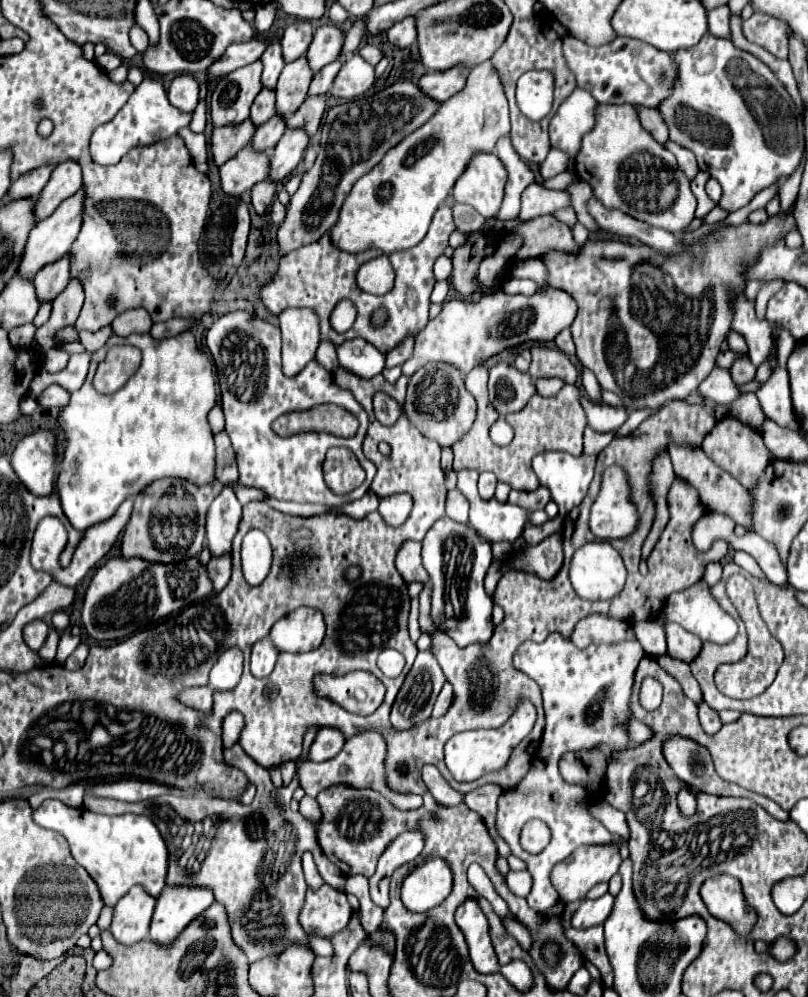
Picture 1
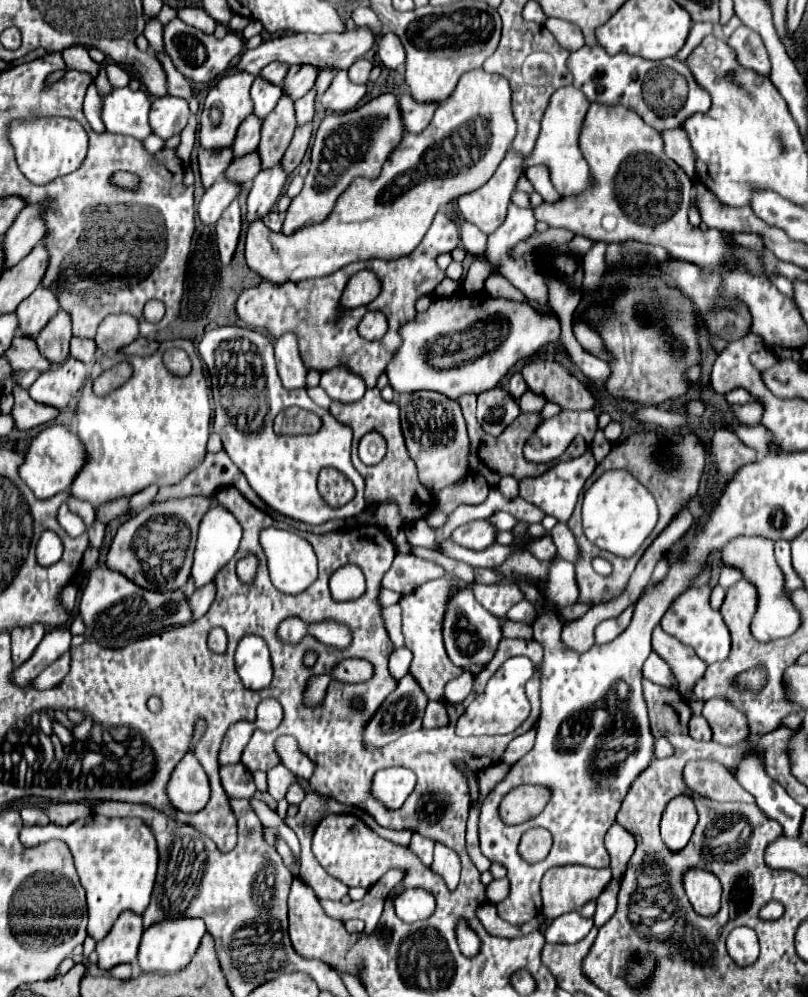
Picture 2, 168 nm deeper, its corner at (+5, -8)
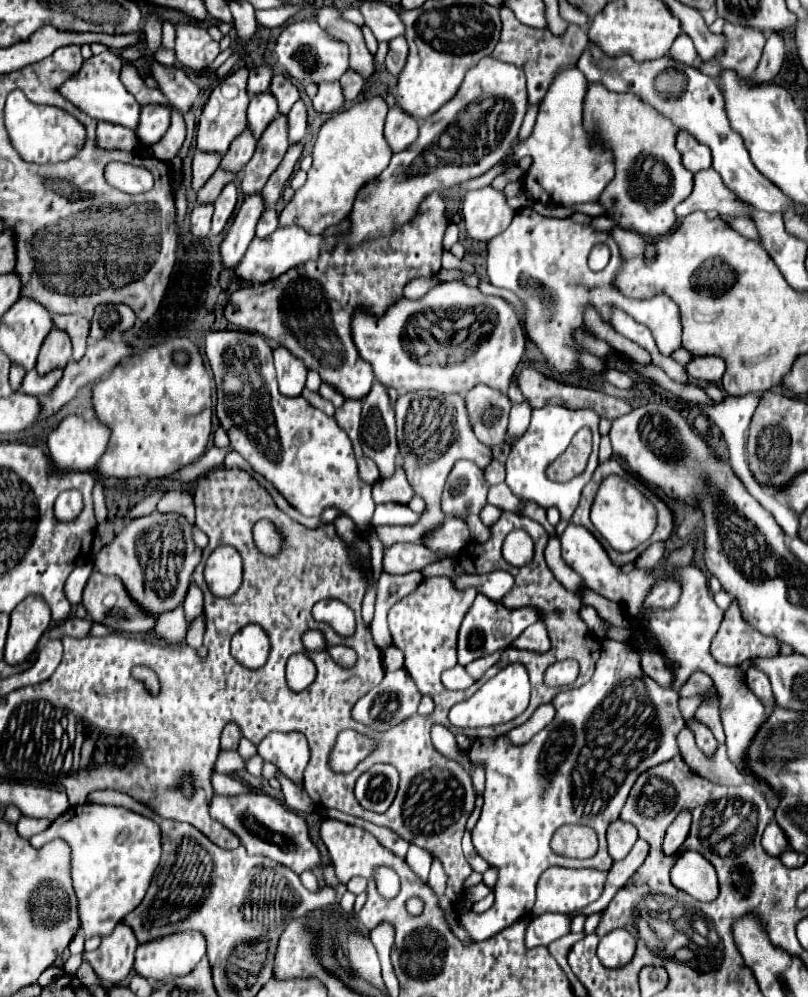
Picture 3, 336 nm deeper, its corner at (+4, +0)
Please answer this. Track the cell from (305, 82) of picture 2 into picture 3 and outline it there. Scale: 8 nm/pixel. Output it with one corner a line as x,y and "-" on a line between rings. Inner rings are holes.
278,73
274,75
272,79
272,85
270,85
270,91
274,93
274,97
278,99
278,111
280,113
288,113
290,107
300,99
300,89
294,85
294,81
284,75
284,73

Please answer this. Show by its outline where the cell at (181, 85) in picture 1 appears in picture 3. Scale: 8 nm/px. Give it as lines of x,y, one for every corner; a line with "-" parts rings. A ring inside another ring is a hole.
144,105
140,113
140,125
136,129
136,135
140,143
154,145
164,137
164,133
170,127
170,105

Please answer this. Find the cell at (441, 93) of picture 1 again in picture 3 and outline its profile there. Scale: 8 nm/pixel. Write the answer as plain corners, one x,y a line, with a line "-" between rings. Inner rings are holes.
398,105
390,107
388,117
386,117
384,135
386,135
392,151
398,153
398,151
406,149
412,141
416,141
418,127
420,127
418,121
414,121
414,117
406,117
406,113
402,113
402,109
398,109

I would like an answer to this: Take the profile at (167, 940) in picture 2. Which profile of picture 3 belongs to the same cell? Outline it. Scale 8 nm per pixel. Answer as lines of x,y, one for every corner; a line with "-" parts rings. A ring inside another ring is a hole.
172,933
170,937
156,937
154,941
146,941
146,945
138,945
134,971
146,979
166,979
190,973
198,961
206,953
206,937
202,933

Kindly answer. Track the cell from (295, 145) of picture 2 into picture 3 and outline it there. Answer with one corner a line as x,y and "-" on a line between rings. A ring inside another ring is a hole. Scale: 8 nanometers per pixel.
300,143
300,145
290,145
286,157
284,157
282,163
278,165
278,169
270,175
270,179
268,179
268,183
264,185
264,191
262,191
266,207
274,207
274,205
278,203
278,199
280,199
280,195
282,195
282,189
284,189
286,181
290,179
290,175
294,173
296,163
298,163
300,157
302,157
302,149
304,149
302,143

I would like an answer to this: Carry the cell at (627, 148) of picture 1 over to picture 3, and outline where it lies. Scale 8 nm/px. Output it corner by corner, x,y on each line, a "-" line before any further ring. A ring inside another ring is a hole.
590,83
586,101
584,101
584,129
598,141
604,149
610,149
614,155
616,175
606,185
598,203
606,209
606,215
616,219
622,229
630,229
642,237
662,237
676,227
676,199
686,199
692,193
692,173
682,165
680,153
674,147
678,129
662,115
658,115
650,105
642,103
636,95
630,93
612,93
600,83

